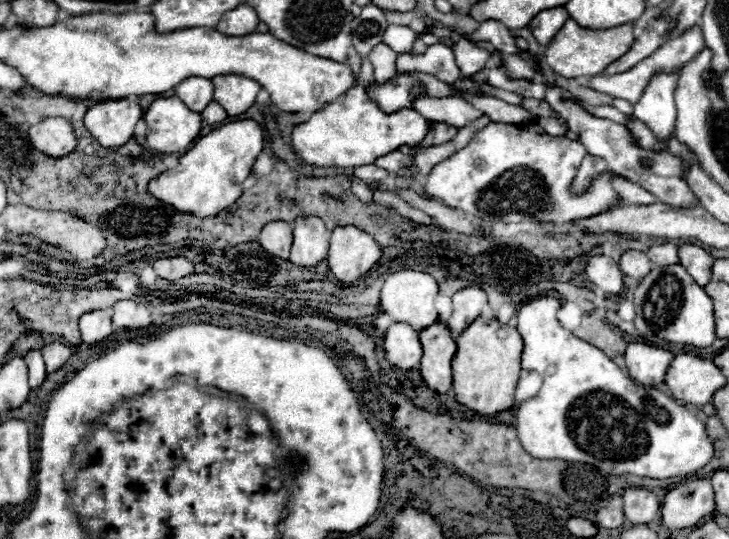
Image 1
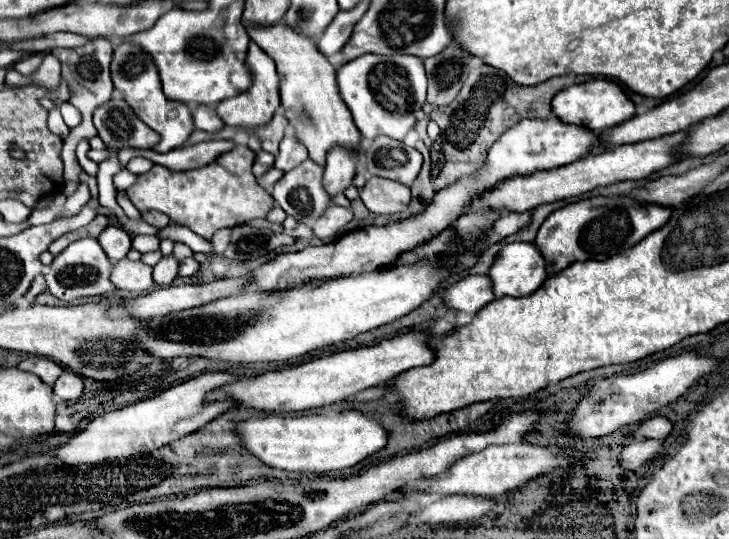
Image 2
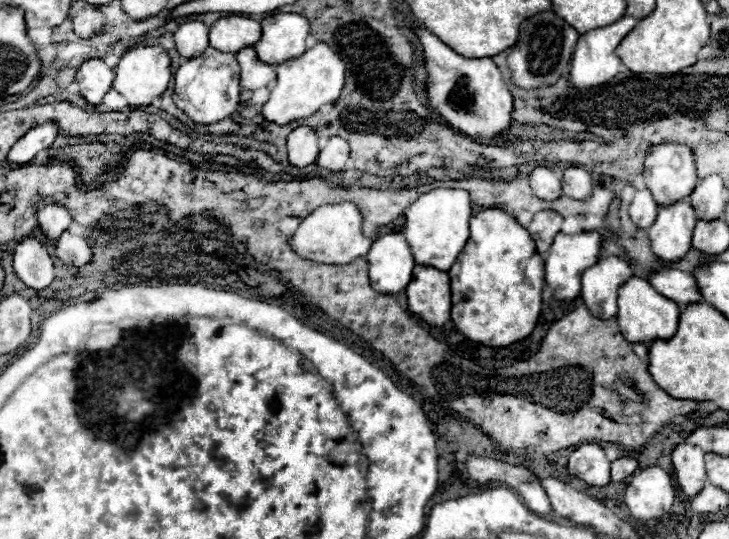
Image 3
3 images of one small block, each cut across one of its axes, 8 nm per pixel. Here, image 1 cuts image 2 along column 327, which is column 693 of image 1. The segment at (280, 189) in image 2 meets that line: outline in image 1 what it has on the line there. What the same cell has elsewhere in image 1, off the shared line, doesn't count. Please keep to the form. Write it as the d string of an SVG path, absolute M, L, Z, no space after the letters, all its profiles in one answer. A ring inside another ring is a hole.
M546 86L546 100L552 104L554 110L558 110L558 114L564 116L564 120L568 122L568 130L578 136L578 142L584 144L586 152L592 156L602 156L608 162L610 172L620 174L620 176L640 184L644 190L654 194L658 198L658 202L662 202L662 204L670 204L674 208L694 208L698 204L698 198L694 196L688 182L684 180L686 164L680 156L674 156L664 150L662 152L644 150L640 144L634 142L634 136L626 126L616 124L608 118L596 118L596 116L588 114L582 108L582 104L574 102L576 96L572 96L572 92L568 92L560 86L556 86L556 88Z

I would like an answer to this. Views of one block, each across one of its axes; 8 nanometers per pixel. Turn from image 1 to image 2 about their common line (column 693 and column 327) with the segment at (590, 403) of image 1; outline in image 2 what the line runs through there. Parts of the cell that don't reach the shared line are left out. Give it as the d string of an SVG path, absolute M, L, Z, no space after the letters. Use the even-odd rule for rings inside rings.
M356 408L298 418L282 418L272 414L262 418L246 418L236 422L234 434L242 448L262 460L266 466L316 474L350 468L380 452L388 442L388 430L374 416L368 416Z

